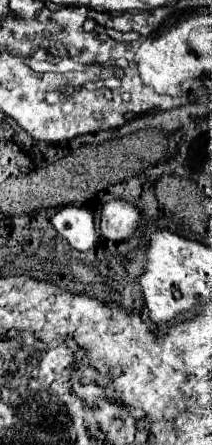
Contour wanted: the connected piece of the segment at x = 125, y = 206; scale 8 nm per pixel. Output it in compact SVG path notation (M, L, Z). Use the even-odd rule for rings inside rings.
M111 199L101 209L101 235L125 241L135 235L141 223L141 209L127 199Z

